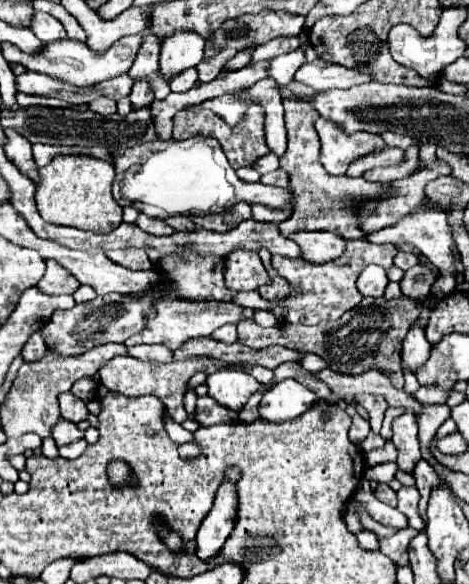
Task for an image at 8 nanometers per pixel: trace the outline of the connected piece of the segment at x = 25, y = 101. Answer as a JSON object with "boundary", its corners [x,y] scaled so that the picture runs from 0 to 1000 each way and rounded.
{"boundary":[[[36,158],[34,175],[43,183],[87,182],[104,185],[145,185],[147,178],[119,168],[70,164]]]}

